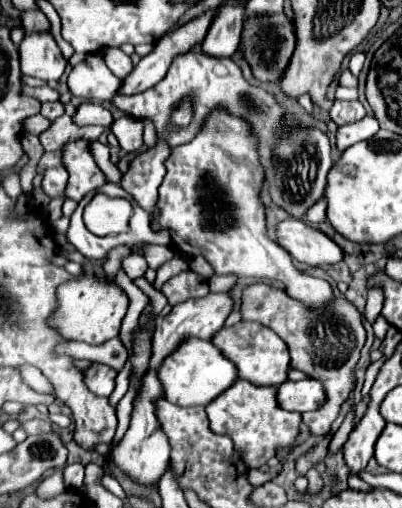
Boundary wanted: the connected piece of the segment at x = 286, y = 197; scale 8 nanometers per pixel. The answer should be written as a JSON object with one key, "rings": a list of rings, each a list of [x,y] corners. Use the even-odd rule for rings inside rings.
{"rings":[[[197,47],[193,49],[193,53],[187,53],[187,57],[177,57],[169,73],[157,85],[153,85],[153,89],[135,95],[117,95],[111,103],[125,115],[131,115],[135,119],[149,119],[155,125],[157,135],[163,137],[171,149],[185,145],[197,133],[201,133],[205,119],[211,115],[211,111],[225,109],[227,113],[241,117],[253,129],[251,133],[257,141],[259,163],[265,169],[269,197],[277,207],[285,209],[295,219],[303,219],[307,209],[323,197],[327,173],[333,165],[327,133],[317,127],[287,125],[285,109],[279,99],[273,93],[247,83],[241,69],[231,59],[205,57],[201,53],[201,47]],[[185,97],[191,99],[193,121],[187,127],[177,127],[171,123],[171,115]]]}

